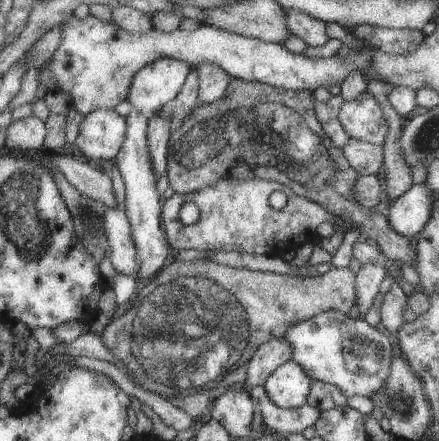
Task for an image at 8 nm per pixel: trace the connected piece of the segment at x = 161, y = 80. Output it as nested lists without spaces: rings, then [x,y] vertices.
[[[162,57],[154,62],[145,64],[139,71],[136,71],[134,82],[131,84],[127,98],[134,107],[149,119],[164,106],[170,106],[170,101],[182,90],[183,84],[191,72],[192,66],[188,63],[172,57]]]

